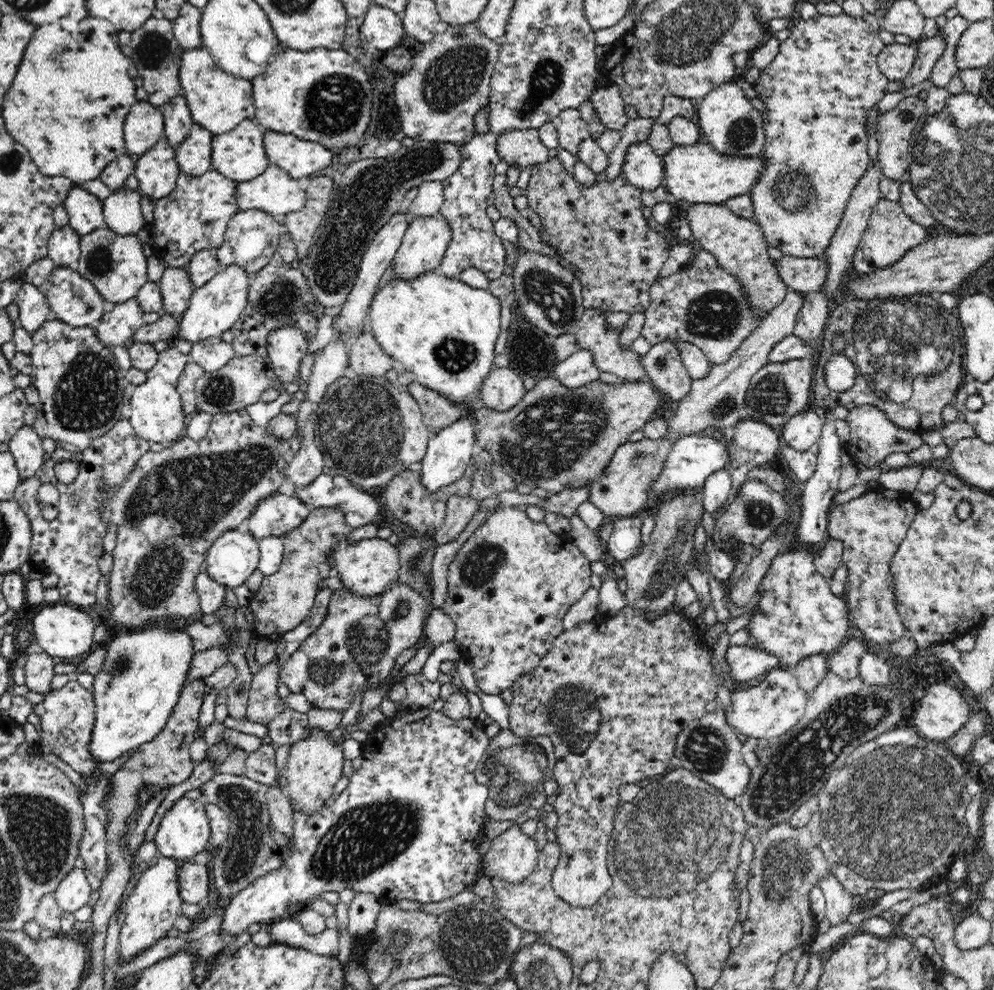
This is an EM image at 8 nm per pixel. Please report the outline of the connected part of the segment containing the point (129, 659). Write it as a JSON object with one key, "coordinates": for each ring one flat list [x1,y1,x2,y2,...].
{"coordinates":[[169,624,136,630,118,629,118,631,115,632,115,637,109,644,105,644,104,647,106,647,108,654,106,654,106,660,104,660,104,664,102,664,102,670,100,670,98,674,94,674,93,688,91,689,93,692,93,698,95,699,95,723,89,744,92,756,100,763,112,762,112,760,120,758,124,752,135,751,139,746,142,746,142,744,154,740,154,737,164,728,169,716,174,712,176,704,178,704,180,692,182,692,182,687,186,684,186,677,190,670,190,663,193,661,192,657,195,655,192,647,192,639,188,637,186,630,180,628,172,630,172,626,169,626]]}

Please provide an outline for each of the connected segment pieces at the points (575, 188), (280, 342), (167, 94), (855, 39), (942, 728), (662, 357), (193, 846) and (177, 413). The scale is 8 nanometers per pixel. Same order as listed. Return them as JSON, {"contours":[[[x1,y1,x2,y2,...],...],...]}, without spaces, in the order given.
{"contours":[[[556,157,533,166,524,194,528,198,529,207,543,222,543,230,538,231,542,241,554,247,554,254,557,254,550,257,572,271,582,283,582,305,585,309,596,307,604,314,634,314,644,312,650,306,649,290,657,281,671,248,662,232,658,233,647,225,646,212,640,199,642,190,630,184,626,175,620,174,616,180,606,179,592,186,582,187,582,183,576,182,574,175,566,171]],[[286,325,267,334,268,362,281,382,294,382,300,374,300,365,308,352,308,344,300,327]],[[158,14,150,17,138,30,130,34,128,48,132,50,131,64,137,68,138,76,144,80,144,89,148,93,148,103,156,108,170,102,172,98,182,95,178,70,182,53,185,51,173,33,173,21]],[[818,13,813,18,804,20,799,16,791,18,791,35,782,41,779,52,775,59,761,70,758,81,754,84,755,90,760,95,760,100,766,103,768,112,763,113,765,121,764,132,766,143,762,152,762,158,765,158,766,166,762,176,756,180,756,184,750,188,749,194,754,203,755,219,754,221,762,228,765,239,768,244,775,246,782,251,784,255,795,256,796,258,820,257,830,246,834,232,839,228,844,212,852,191,857,182,865,174,869,167,867,118,870,112,878,105,880,100,887,94,890,80,884,76,878,67,878,55,885,47,885,42,879,37,879,33,874,31,862,17,850,17,847,14,828,16]],[[933,684,927,690,907,723,927,739,948,740,968,722,970,706,964,696,948,684]],[[673,341,653,344,641,362,647,380,660,391,665,402,676,404,690,392,692,378]],[[182,797,164,814,164,818,156,830,154,843,157,846,159,856,191,862,201,857,202,852,204,852,205,857,211,855,209,850,211,837,210,821,204,808,204,802,200,799,193,800]],[[148,377,144,383,136,385,129,403,132,412,129,421,140,438,150,443,162,442,170,445,182,436,185,412,175,384,170,384,159,377]]]}

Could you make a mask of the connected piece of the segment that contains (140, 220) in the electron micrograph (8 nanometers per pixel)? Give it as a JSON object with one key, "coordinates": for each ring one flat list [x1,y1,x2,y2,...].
{"coordinates":[[136,189,113,191,102,201,106,228,116,234,135,234,145,227,140,193]]}

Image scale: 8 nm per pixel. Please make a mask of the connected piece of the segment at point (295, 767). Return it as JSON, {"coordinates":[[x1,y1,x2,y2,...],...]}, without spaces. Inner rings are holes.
{"coordinates":[[309,727,306,734,298,742,294,742,289,750,285,777,288,781,286,789,291,799,292,811,299,810,305,814,318,812,318,808,326,805,334,792,336,782,343,776,345,759,341,744,333,743,328,734,328,731],[308,733,311,733,309,737]]}

